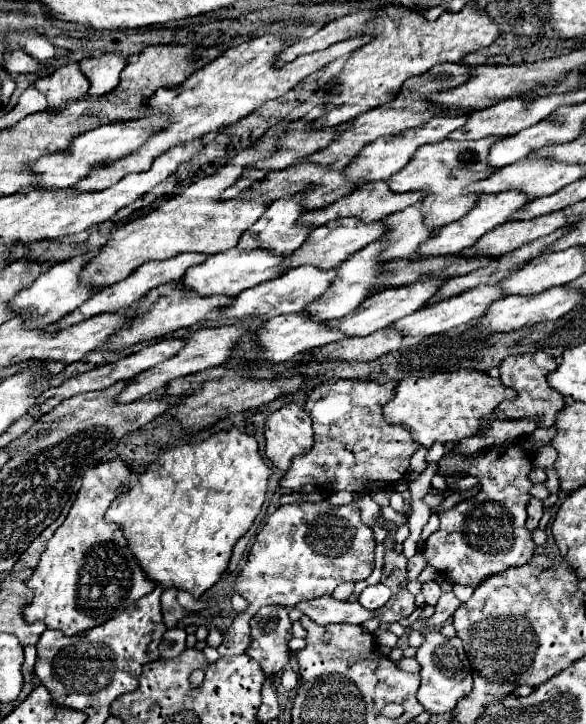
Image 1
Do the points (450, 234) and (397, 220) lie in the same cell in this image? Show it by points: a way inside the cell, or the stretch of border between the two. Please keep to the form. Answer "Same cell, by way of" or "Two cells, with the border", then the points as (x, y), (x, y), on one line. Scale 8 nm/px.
Two cells, with the border (410, 260), (418, 252), (418, 248), (426, 240), (432, 238), (434, 230)

